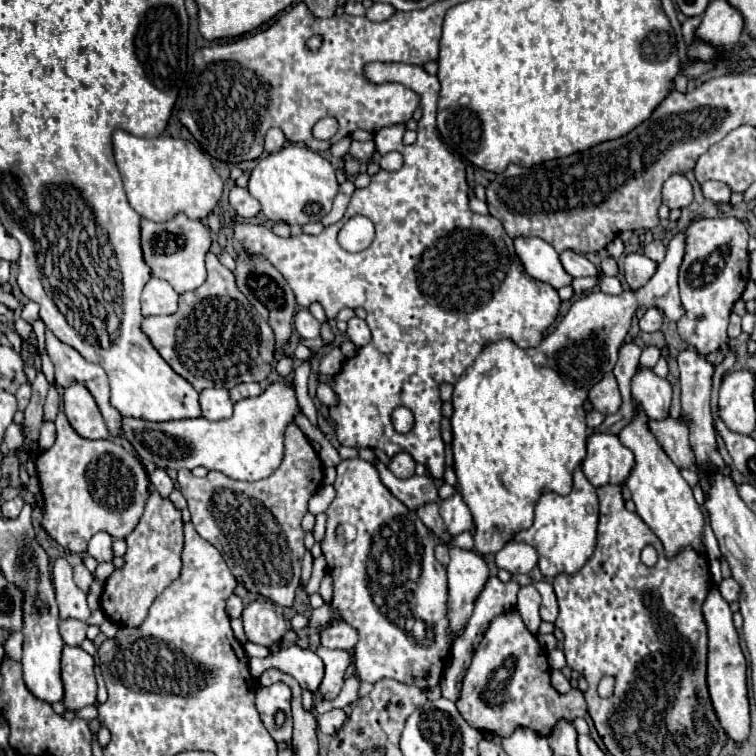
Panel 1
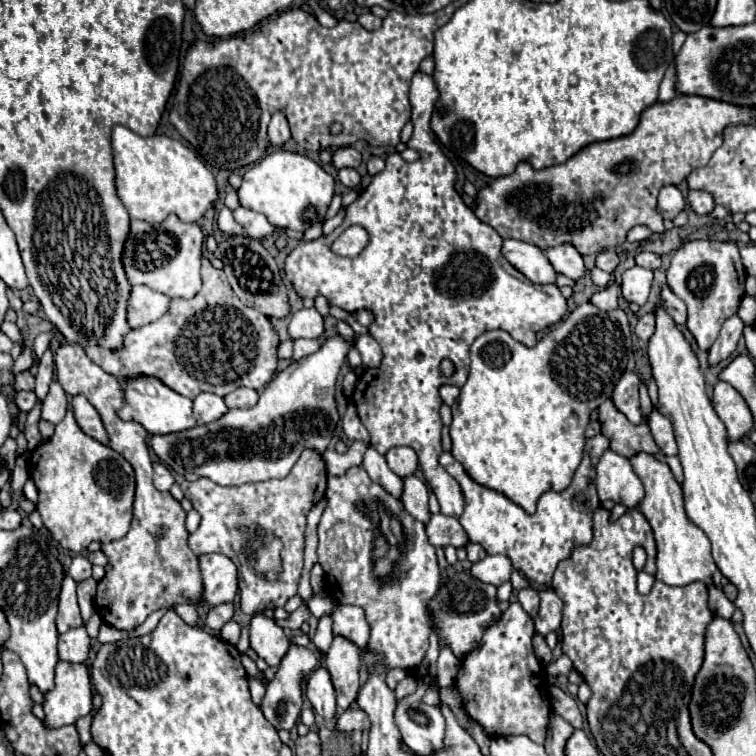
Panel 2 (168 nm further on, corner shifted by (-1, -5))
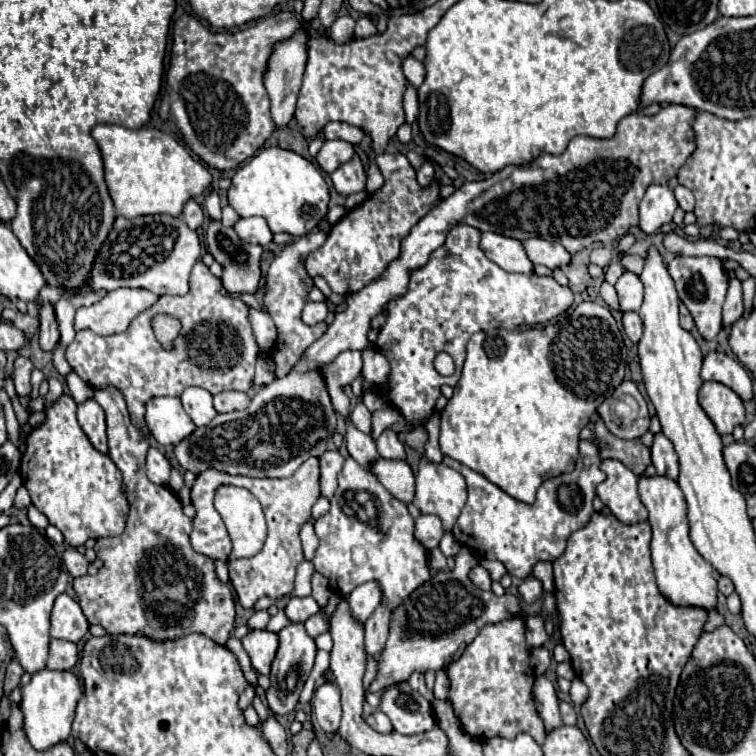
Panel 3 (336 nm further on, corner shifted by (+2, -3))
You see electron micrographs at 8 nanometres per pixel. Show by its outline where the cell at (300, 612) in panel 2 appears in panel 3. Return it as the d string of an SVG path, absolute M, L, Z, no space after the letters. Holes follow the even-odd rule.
M257 611L257 613L247 621L247 625L249 625L249 629L265 629L267 623L269 623L269 619L271 619L271 615L269 615L267 611Z

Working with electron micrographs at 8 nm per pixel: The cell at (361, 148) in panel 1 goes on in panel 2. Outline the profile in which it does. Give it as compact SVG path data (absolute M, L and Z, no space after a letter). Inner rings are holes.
M338 147L332 155L332 165L334 169L344 169L344 167L358 167L362 161L360 151L356 151L354 147Z

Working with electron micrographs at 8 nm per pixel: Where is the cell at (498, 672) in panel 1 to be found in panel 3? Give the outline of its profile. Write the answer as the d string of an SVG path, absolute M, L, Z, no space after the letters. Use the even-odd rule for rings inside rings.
M523 617L485 625L463 655L447 667L447 675L451 681L449 701L469 735L477 739L491 739L497 735L515 739L519 733L529 733L539 745L543 745L547 733L533 701L531 689L535 675L529 665Z

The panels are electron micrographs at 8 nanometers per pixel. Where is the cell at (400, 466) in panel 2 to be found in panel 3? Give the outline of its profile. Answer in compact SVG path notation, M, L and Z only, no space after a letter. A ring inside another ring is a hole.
M393 429L383 431L375 443L377 443L377 451L383 459L401 459L401 461L405 459L405 447L397 439L397 433Z

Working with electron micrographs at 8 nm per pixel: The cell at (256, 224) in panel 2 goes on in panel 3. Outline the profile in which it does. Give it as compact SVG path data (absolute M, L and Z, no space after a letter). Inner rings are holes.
M239 217L233 229L241 239L245 239L245 243L257 243L265 247L273 239L273 233L263 217Z

